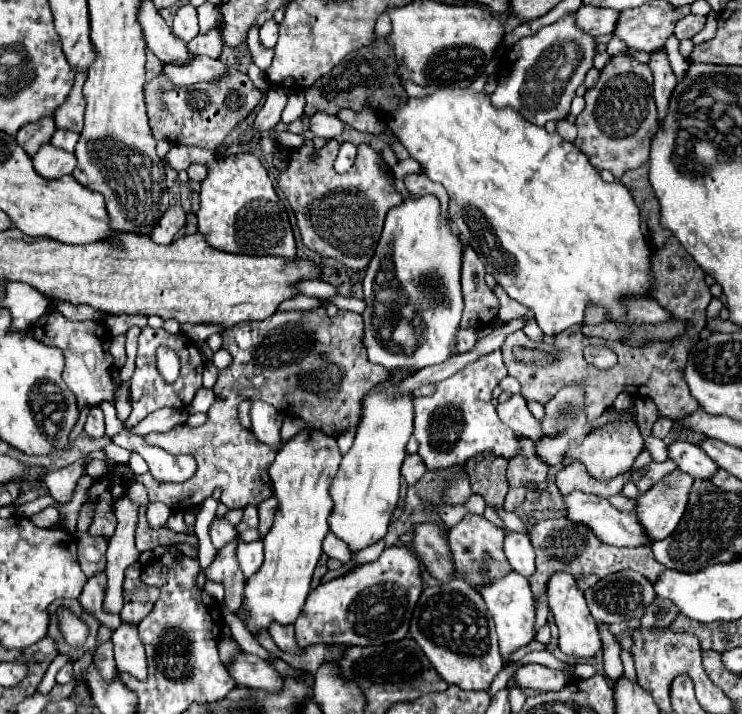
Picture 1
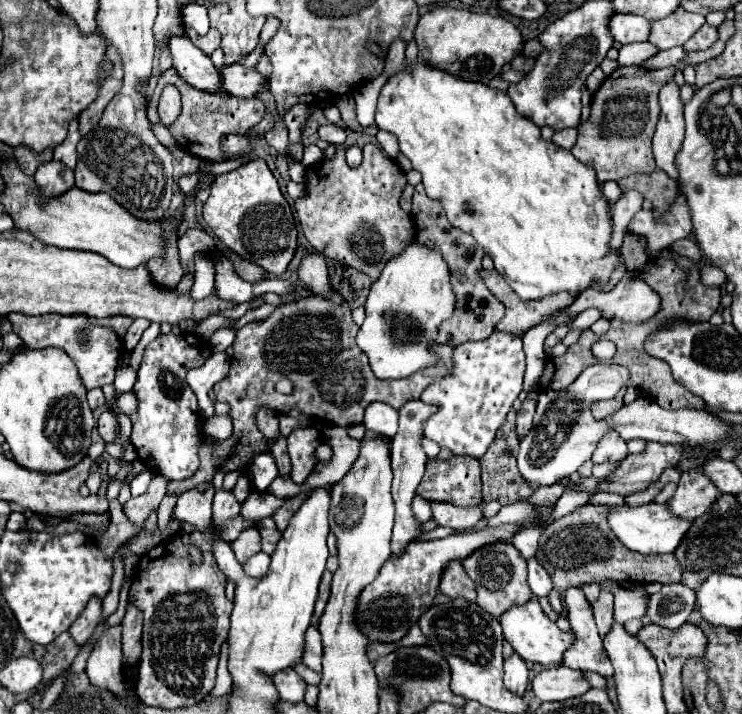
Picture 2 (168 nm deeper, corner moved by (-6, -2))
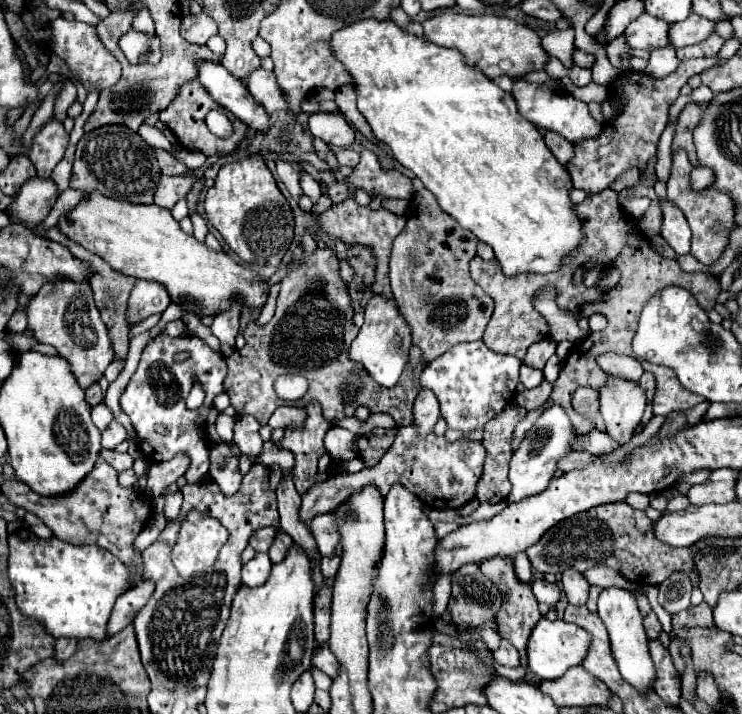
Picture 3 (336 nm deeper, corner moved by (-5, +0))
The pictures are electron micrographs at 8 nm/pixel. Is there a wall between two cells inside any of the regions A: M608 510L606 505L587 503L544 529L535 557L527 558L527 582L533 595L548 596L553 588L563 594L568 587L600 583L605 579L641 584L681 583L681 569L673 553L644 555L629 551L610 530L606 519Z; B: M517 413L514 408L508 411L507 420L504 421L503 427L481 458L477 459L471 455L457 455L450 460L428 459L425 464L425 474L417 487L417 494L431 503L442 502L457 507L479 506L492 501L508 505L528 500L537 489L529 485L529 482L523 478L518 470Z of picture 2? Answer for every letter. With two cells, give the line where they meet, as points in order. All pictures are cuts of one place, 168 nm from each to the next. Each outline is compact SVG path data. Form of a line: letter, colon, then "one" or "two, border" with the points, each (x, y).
A: two, border (535, 556), (535, 559), (549, 575), (553, 587)
B: two, border (479, 459), (480, 490), (483, 502)

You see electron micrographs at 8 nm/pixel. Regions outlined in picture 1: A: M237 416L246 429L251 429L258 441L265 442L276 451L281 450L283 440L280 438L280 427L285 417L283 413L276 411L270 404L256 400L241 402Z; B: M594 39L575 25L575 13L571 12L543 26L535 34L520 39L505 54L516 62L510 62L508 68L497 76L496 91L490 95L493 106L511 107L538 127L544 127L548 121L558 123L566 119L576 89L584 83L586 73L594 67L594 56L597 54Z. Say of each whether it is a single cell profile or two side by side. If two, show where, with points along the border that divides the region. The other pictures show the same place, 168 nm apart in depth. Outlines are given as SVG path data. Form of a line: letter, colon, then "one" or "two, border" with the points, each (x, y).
A: two, border (252, 401), (249, 410), (251, 428)
B: one

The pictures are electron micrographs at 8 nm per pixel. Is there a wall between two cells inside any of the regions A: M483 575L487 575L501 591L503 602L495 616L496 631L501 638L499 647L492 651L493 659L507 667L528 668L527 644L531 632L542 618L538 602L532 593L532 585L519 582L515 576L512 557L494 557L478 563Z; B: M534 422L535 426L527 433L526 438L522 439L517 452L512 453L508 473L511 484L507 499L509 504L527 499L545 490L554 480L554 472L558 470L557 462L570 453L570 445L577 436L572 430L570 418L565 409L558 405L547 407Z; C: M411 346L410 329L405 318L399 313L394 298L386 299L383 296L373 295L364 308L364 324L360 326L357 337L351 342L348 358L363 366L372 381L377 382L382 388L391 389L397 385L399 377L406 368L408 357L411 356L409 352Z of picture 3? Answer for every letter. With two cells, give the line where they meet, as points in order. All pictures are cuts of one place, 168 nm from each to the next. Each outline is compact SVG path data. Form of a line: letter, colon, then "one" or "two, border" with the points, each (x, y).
A: two, border (502, 637), (505, 637), (514, 646), (518, 652), (520, 664)
B: one
C: one

